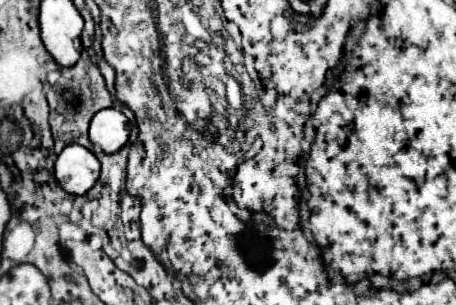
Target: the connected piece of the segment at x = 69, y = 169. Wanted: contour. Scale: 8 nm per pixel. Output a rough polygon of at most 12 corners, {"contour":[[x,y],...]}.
{"contour":[[80,144],[56,158],[54,176],[86,194],[100,176],[98,158]]}

